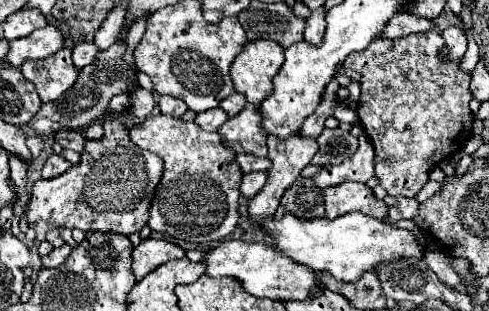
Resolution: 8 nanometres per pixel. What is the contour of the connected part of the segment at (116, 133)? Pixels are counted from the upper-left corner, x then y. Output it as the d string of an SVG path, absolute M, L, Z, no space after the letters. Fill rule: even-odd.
M105 113L103 129L105 133L101 139L85 141L85 151L81 153L79 165L71 167L67 173L55 179L41 179L33 185L27 223L37 233L39 241L45 239L45 233L49 229L59 229L59 227L69 227L69 229L77 227L83 231L117 231L123 235L131 235L135 231L141 231L141 227L147 223L147 213L151 211L151 197L163 175L163 161L151 151L139 149L131 141L129 127L123 121L123 113Z

